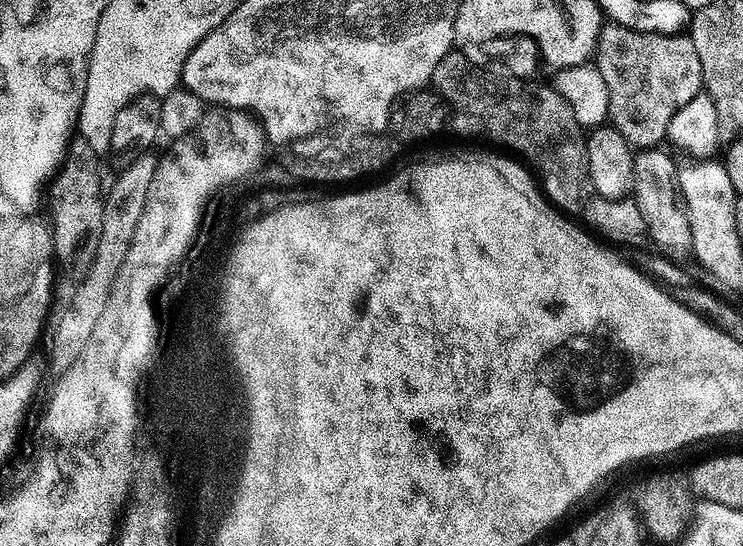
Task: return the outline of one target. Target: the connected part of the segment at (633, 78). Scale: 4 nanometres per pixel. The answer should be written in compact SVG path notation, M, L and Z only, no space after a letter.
M605 23L596 38L594 66L602 74L608 91L608 120L624 139L625 145L633 149L660 148L665 143L670 118L701 92L704 86L702 62L698 62L698 53L688 34L642 34L626 26Z

